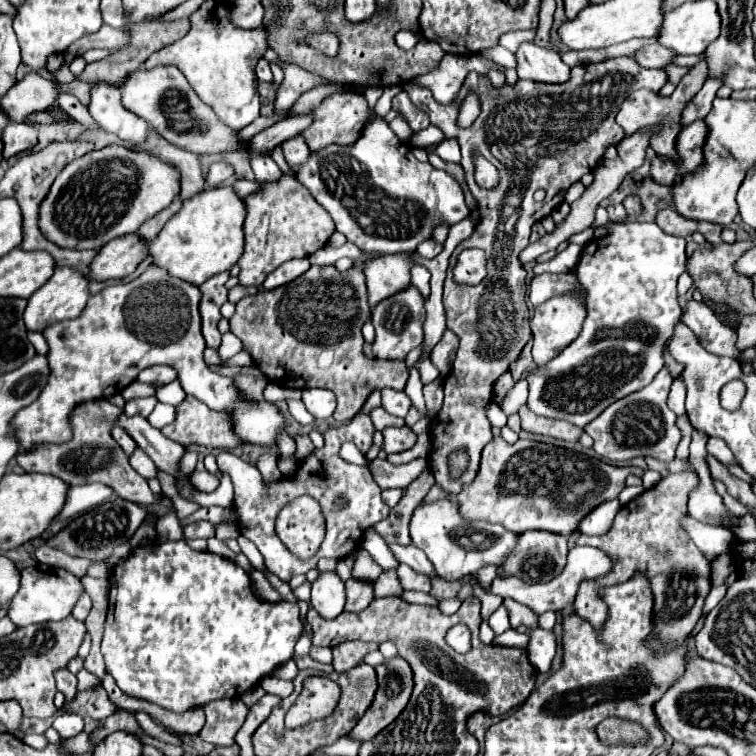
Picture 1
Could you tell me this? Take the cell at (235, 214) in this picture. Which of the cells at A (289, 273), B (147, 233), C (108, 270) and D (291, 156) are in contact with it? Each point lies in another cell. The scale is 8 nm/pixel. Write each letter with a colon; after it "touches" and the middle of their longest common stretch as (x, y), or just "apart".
A: apart
B: touches (167, 222)
C: touches (146, 249)
D: apart

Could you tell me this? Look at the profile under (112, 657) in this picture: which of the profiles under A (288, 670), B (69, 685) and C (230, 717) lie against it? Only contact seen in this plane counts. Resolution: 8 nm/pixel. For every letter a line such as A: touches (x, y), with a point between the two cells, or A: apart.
A: touches (281, 664)
B: apart
C: touches (221, 699)

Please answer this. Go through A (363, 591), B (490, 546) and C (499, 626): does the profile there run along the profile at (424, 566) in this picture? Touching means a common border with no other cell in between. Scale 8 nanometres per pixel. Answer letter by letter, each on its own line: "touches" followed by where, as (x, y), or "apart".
A: apart
B: touches (426, 558)
C: apart

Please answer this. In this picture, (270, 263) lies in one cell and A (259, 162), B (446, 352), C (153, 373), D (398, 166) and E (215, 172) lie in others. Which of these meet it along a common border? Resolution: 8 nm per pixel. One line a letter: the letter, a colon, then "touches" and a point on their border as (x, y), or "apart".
A: touches (273, 182)
B: apart
C: apart
D: touches (315, 199)
E: apart

